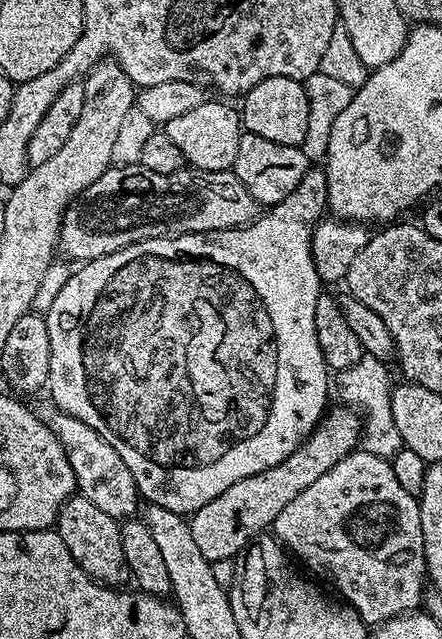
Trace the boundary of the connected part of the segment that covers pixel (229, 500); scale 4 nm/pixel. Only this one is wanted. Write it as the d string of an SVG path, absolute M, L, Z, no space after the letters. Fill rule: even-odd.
M338 406L324 411L319 424L310 431L297 450L285 457L285 461L229 485L221 497L213 497L209 505L201 505L201 509L190 516L193 541L197 541L201 553L205 553L212 565L223 560L234 560L256 535L264 534L274 524L277 513L281 513L281 509L285 509L293 497L309 489L317 477L329 473L337 461L359 447L361 420L358 414L350 406Z

